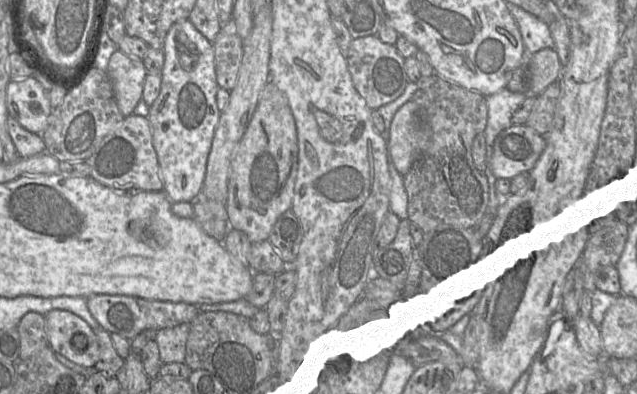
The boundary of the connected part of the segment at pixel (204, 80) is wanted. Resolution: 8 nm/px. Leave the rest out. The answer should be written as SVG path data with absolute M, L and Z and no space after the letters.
M187 19L175 22L168 30L163 44L164 64L161 71L161 88L158 97L149 106L147 119L151 127L163 191L173 202L193 202L201 192L214 132L220 118L216 102L219 89L215 72L213 44Z

